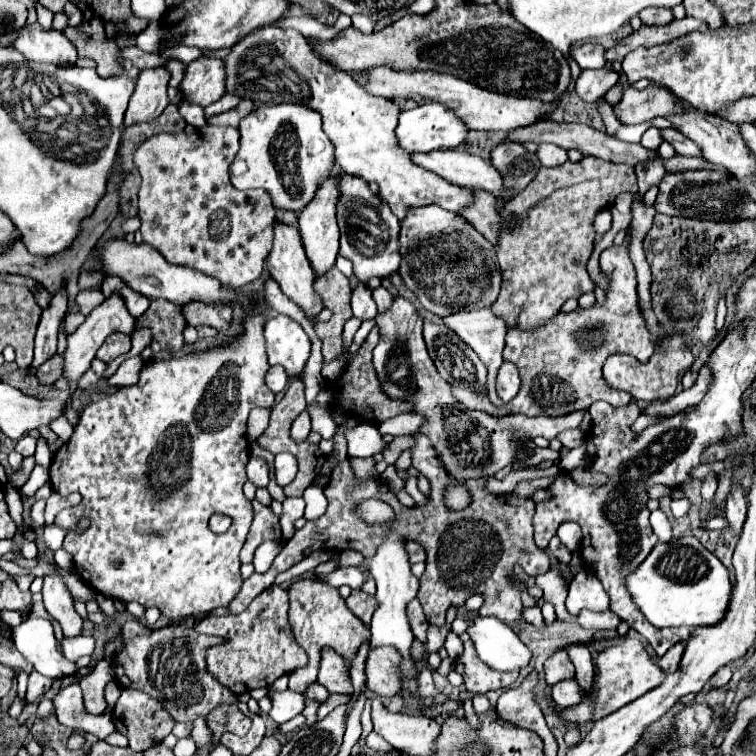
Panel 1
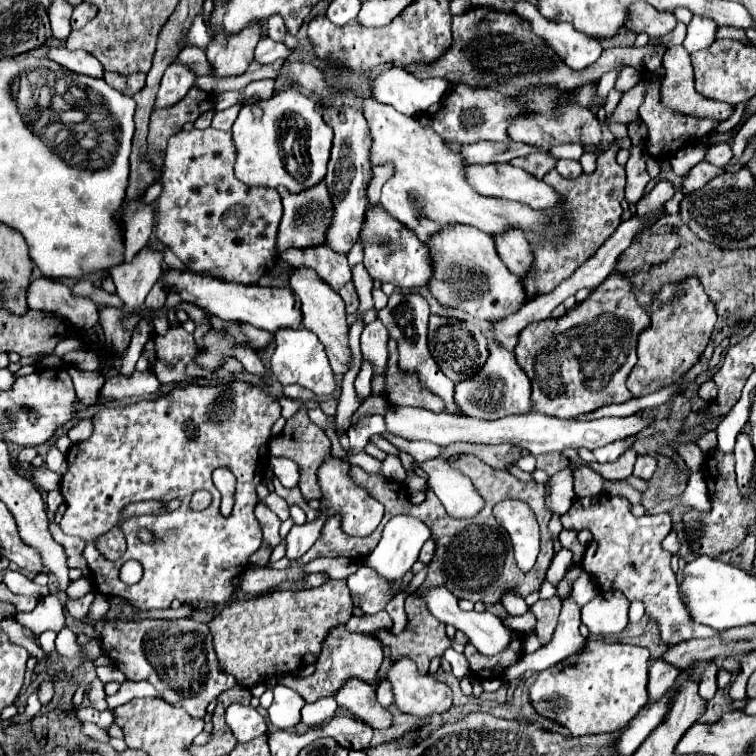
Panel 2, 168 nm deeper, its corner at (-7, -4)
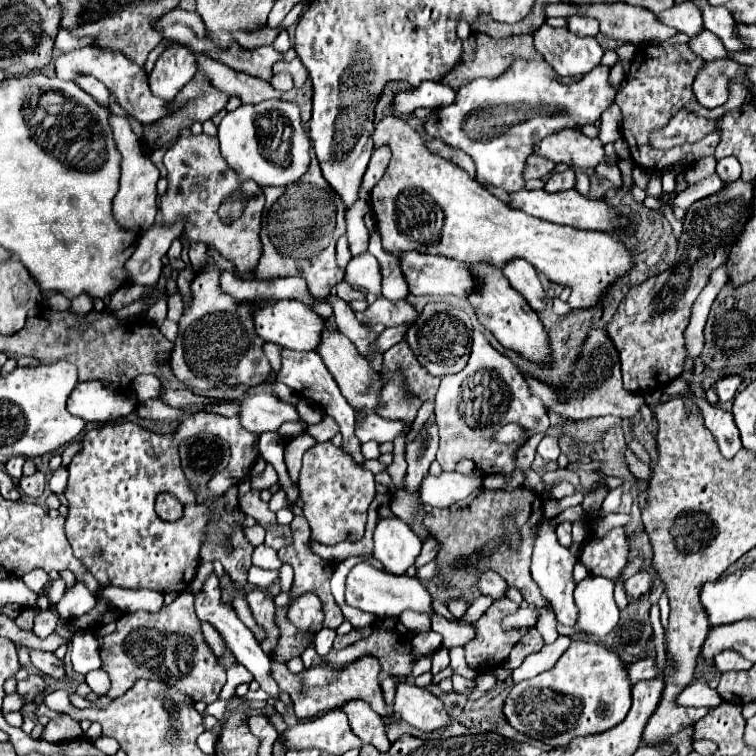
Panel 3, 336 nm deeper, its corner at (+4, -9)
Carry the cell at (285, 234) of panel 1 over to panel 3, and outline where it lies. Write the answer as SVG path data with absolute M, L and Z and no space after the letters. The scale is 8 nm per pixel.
M325 319L325 327L323 327L323 333L321 333L321 339L319 339L319 345L315 351L321 355L325 367L337 381L343 397L347 399L347 403L351 407L355 407L355 409L365 407L365 411L371 411L377 407L377 393L381 389L379 377L373 377L369 361L357 351L357 347L353 347L353 343L349 343L349 339L345 339L345 335L341 335L341 331L335 327L335 323L331 319Z

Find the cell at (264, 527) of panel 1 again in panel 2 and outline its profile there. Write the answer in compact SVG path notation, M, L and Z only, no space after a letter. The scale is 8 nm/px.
M258 504L258 506L254 508L254 514L256 514L256 518L258 518L260 526L262 526L264 538L266 538L266 540L270 542L270 546L274 548L274 546L280 542L280 536L276 534L276 524L280 526L280 520L278 520L264 504Z

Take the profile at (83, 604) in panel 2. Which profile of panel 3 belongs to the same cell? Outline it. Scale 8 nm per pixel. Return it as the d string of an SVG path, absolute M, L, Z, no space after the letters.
M57 579L57 581L51 581L51 587L49 587L49 597L53 603L59 603L61 597L67 593L67 587L65 587L65 581L63 579Z

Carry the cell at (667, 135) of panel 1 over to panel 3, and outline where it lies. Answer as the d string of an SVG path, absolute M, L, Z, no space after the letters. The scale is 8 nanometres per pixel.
M733 157L719 159L719 161L717 161L717 175L719 175L725 183L731 183L731 181L739 179L739 175L741 175L741 165L739 165L739 161L733 159Z

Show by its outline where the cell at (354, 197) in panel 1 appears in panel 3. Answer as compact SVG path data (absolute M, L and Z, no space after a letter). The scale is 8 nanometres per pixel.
M409 251L405 255L399 257L399 265L403 271L403 277L407 281L409 293L411 295L455 295L455 297L467 297L475 283L473 283L473 275L469 273L467 263L449 259L449 257L441 257L441 255L425 255L419 251Z

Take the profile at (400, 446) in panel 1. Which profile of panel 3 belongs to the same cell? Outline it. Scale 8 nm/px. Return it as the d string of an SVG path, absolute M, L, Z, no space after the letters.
M544 433L533 435L529 441L527 441L527 445L525 445L521 451L517 451L517 455L515 455L515 467L517 467L517 469L531 467L531 463L533 463L533 455L536 454L536 449L544 436Z

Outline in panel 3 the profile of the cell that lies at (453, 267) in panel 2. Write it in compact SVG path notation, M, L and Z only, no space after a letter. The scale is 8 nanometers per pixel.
M491 263L471 265L471 275L473 275L477 287L467 297L467 301L469 301L471 309L475 311L479 323L485 329L489 329L503 347L513 349L513 351L525 355L527 359L543 363L545 357L549 355L549 337L547 337L547 331L541 325L537 313L529 307L529 303L525 303L525 299L511 287L511 283L505 279L501 269L495 269Z

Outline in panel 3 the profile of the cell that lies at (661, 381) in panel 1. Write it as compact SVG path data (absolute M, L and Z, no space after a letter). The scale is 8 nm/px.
M737 179L737 183L727 183L719 193L695 201L685 213L673 267L651 277L641 287L633 287L621 301L607 325L607 333L619 351L623 387L627 391L637 395L653 393L665 389L681 375L685 361L683 331L689 323L691 305L705 287L709 273L727 261L731 247L741 237L753 209L753 183Z

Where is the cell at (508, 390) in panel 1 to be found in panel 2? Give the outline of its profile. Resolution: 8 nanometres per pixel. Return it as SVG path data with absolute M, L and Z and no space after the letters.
M496 340L488 342L488 360L480 368L478 374L462 380L454 388L454 402L460 410L460 414L470 418L484 418L484 420L496 420L510 414L528 414L532 410L532 386L526 376L526 372L518 366L514 352L500 346Z

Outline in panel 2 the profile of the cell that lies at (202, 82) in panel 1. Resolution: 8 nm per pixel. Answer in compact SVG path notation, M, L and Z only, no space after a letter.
M256 20L234 36L226 34L222 28L210 32L212 42L206 48L206 54L218 78L236 76L248 68L248 64L254 60L254 48L260 40L262 26L264 20Z

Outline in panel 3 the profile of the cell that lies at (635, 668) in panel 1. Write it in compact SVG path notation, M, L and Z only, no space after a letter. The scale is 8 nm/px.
M573 641L561 659L547 671L515 683L503 713L509 723L551 747L563 747L573 737L601 733L619 725L631 707L631 683L621 657L597 643Z

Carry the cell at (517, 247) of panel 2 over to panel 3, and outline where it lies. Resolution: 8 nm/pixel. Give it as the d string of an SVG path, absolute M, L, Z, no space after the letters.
M513 259L513 261L505 263L505 267L501 267L501 271L509 279L511 287L515 287L515 291L519 291L535 311L545 307L545 303L543 303L545 291L539 283L539 277L537 277L537 271L533 265L529 265L525 259Z

